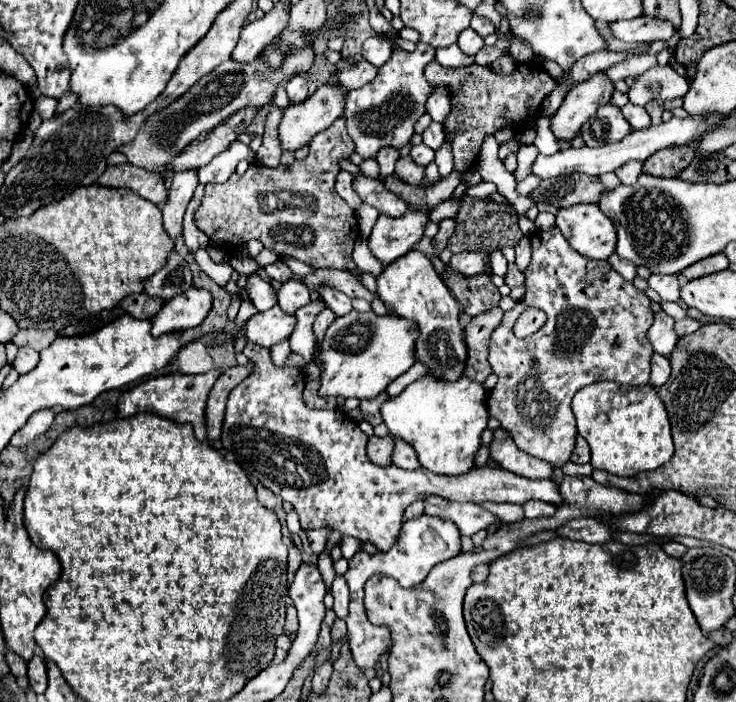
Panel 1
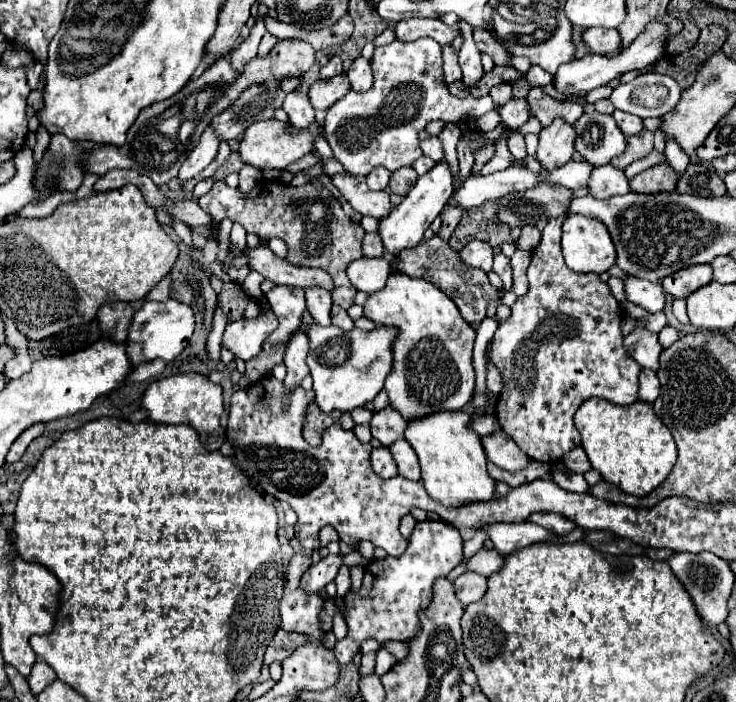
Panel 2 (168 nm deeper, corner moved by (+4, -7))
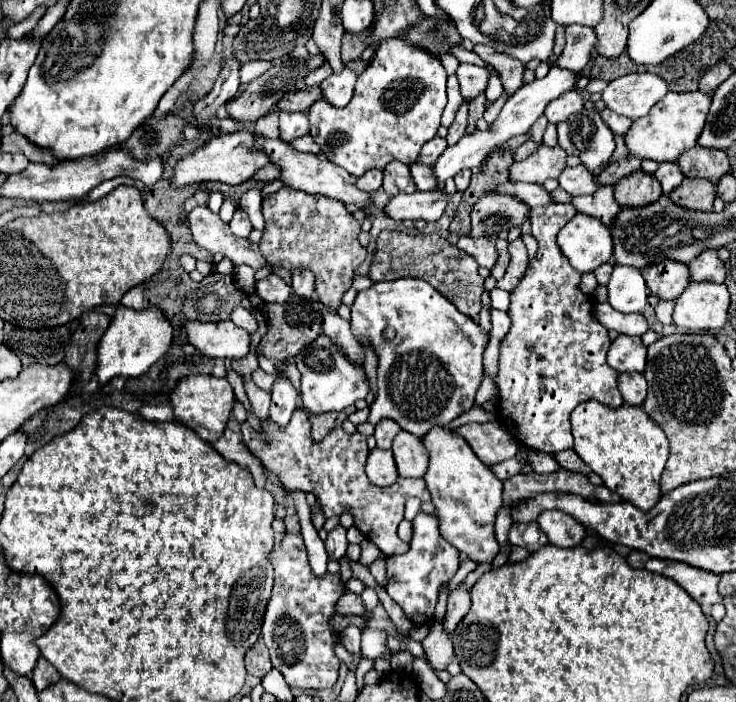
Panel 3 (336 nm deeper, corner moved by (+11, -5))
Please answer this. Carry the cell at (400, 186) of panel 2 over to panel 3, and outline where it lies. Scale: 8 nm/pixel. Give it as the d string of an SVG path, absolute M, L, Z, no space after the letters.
M389 162L383 170L385 178L383 178L383 190L389 196L397 196L397 194L411 194L415 192L415 184L413 178L409 174L409 166L403 162Z

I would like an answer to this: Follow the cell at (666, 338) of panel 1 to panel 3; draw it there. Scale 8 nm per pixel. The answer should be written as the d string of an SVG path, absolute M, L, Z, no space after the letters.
M617 336L607 352L607 364L619 372L643 372L647 348L641 336Z

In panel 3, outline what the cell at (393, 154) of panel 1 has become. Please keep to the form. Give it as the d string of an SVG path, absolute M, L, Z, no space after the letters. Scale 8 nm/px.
M369 170L363 176L357 178L357 188L365 192L375 192L383 182L383 172L381 170Z

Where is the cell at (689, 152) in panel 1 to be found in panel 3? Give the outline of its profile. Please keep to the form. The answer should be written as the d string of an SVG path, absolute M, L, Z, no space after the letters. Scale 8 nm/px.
M643 170L625 176L615 184L615 200L619 206L645 206L661 196L661 184L657 184L655 174Z

